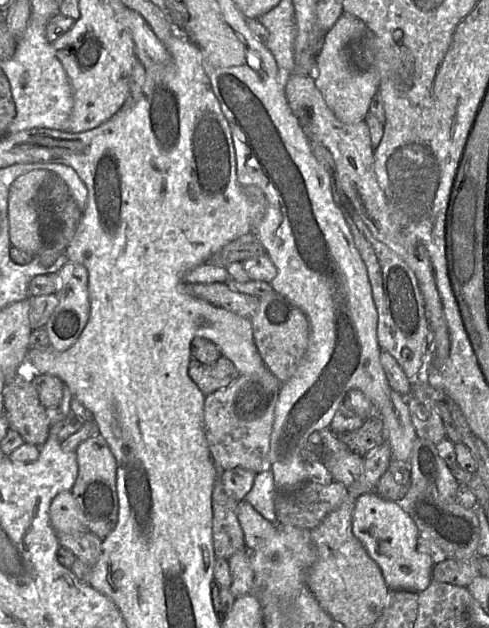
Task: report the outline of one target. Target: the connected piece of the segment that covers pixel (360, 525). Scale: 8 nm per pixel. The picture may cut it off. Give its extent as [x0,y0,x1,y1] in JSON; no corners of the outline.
[352,491,434,593]

